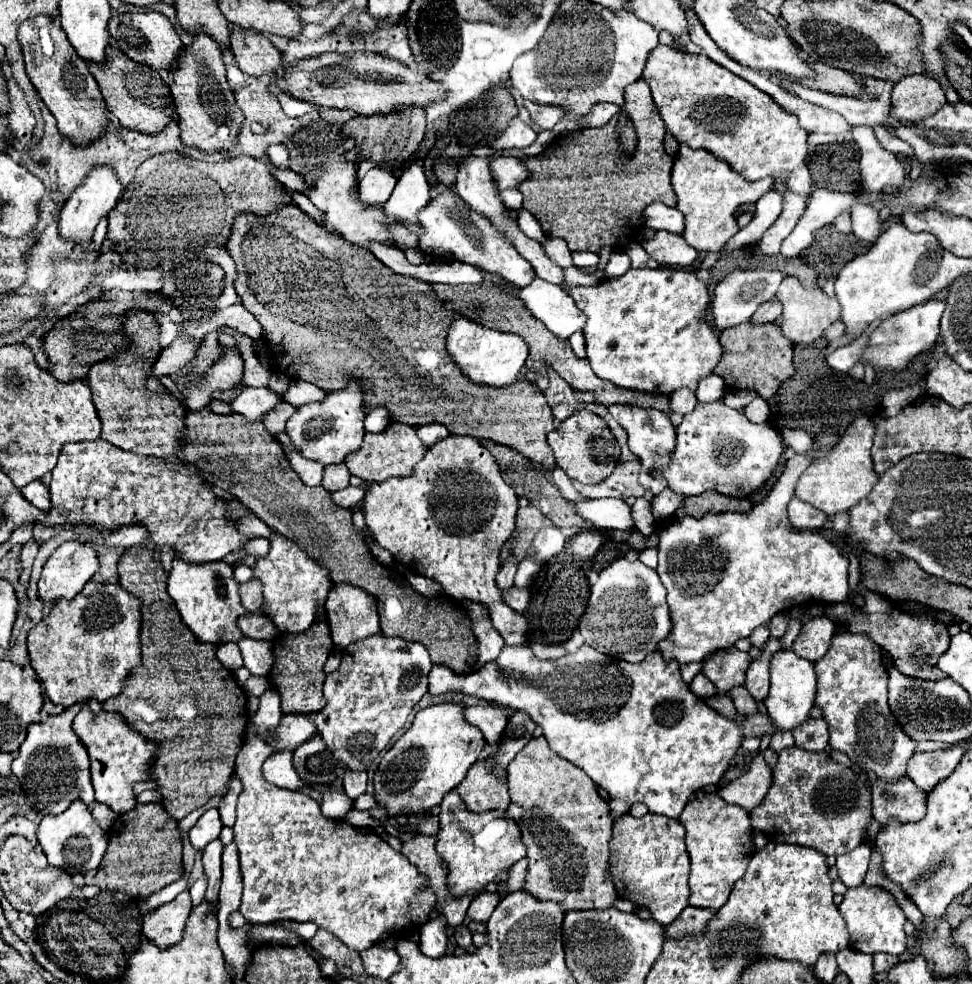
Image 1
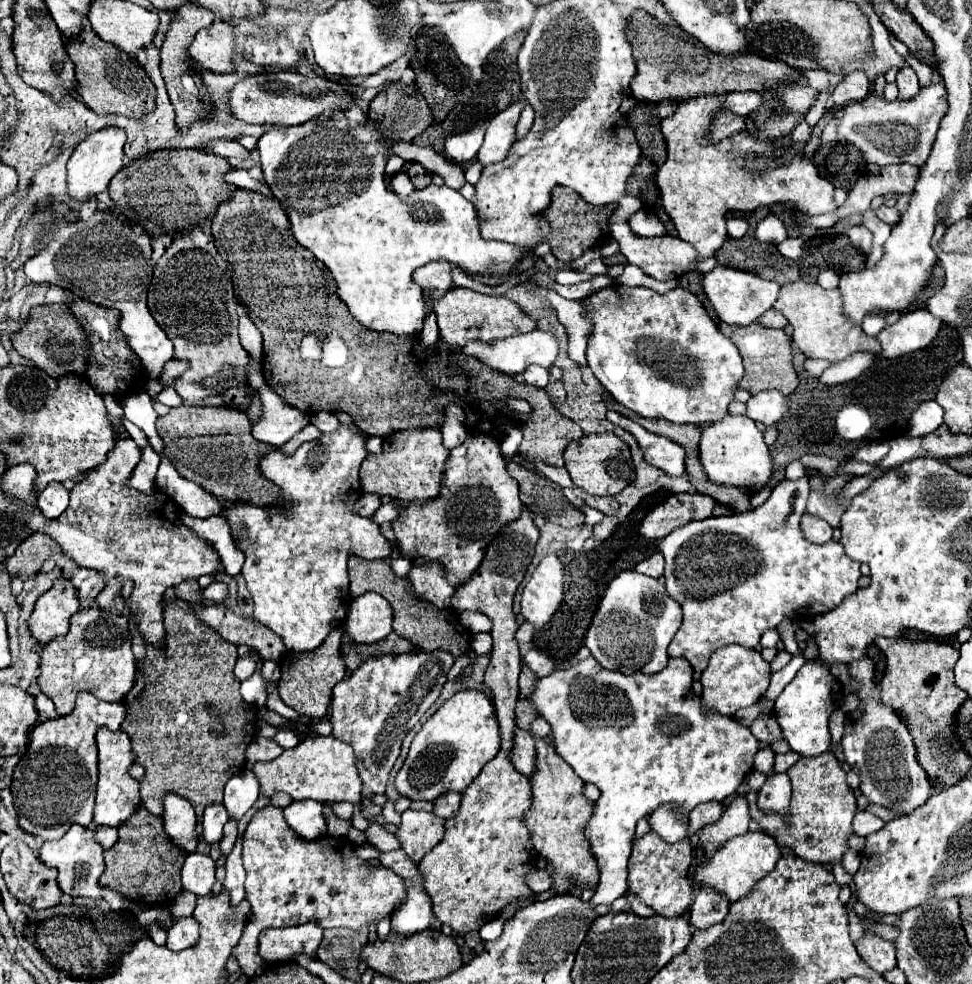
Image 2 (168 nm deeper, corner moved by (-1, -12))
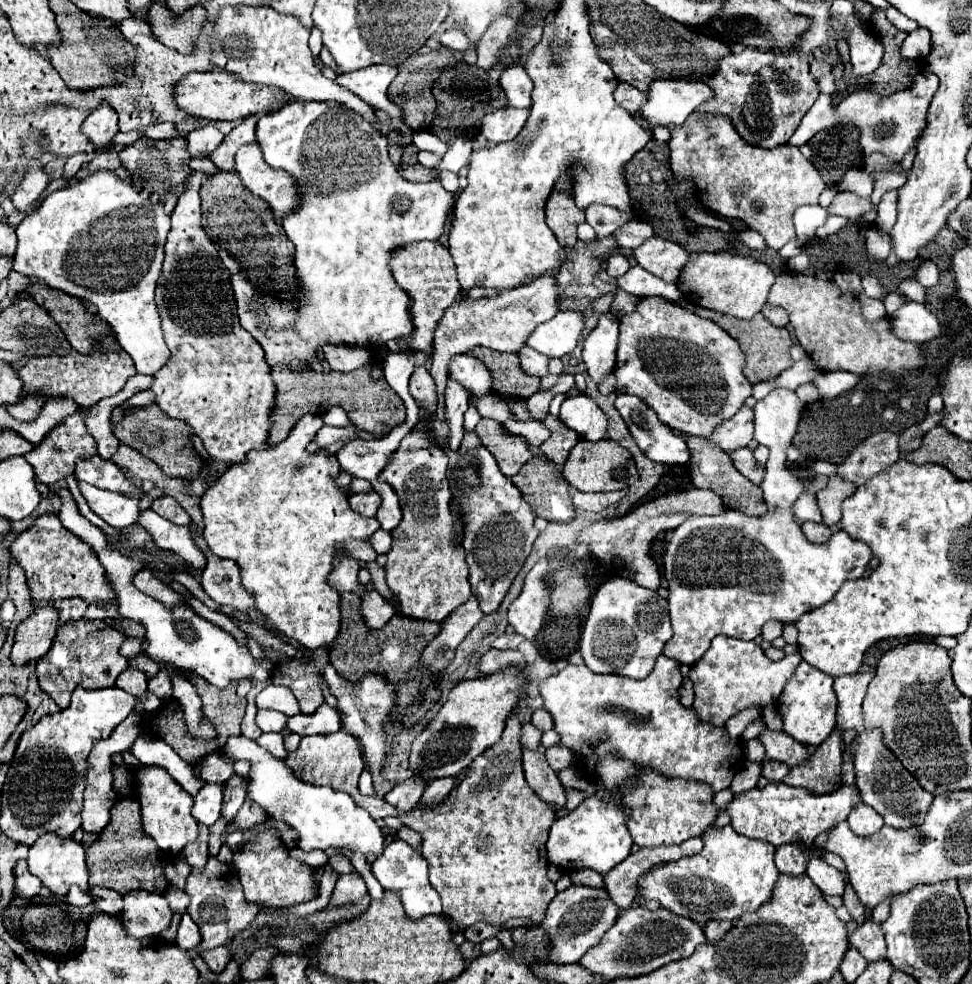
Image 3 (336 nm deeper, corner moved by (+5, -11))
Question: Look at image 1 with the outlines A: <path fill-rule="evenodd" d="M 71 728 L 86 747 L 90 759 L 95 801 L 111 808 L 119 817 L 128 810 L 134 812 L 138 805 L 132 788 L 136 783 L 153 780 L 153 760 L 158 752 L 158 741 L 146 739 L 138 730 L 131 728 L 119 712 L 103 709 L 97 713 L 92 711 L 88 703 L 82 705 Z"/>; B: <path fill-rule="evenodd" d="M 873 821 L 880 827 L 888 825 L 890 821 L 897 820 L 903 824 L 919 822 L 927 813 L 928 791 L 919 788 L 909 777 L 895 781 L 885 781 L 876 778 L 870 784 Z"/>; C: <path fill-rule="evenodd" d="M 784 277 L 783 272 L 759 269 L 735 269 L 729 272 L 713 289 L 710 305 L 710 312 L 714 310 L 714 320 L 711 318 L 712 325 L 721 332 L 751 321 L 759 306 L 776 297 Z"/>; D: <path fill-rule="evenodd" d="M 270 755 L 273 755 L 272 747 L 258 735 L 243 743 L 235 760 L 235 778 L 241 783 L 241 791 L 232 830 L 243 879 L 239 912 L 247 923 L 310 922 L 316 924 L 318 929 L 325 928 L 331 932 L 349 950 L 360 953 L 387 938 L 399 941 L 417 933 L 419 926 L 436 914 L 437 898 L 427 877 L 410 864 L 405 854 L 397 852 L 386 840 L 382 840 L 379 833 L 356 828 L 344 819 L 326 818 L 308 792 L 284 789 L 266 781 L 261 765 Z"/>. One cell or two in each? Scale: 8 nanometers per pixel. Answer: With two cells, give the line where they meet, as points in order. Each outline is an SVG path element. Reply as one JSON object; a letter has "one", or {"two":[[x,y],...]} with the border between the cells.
{"A":"one","B":"one","C":"one","D":"one"}

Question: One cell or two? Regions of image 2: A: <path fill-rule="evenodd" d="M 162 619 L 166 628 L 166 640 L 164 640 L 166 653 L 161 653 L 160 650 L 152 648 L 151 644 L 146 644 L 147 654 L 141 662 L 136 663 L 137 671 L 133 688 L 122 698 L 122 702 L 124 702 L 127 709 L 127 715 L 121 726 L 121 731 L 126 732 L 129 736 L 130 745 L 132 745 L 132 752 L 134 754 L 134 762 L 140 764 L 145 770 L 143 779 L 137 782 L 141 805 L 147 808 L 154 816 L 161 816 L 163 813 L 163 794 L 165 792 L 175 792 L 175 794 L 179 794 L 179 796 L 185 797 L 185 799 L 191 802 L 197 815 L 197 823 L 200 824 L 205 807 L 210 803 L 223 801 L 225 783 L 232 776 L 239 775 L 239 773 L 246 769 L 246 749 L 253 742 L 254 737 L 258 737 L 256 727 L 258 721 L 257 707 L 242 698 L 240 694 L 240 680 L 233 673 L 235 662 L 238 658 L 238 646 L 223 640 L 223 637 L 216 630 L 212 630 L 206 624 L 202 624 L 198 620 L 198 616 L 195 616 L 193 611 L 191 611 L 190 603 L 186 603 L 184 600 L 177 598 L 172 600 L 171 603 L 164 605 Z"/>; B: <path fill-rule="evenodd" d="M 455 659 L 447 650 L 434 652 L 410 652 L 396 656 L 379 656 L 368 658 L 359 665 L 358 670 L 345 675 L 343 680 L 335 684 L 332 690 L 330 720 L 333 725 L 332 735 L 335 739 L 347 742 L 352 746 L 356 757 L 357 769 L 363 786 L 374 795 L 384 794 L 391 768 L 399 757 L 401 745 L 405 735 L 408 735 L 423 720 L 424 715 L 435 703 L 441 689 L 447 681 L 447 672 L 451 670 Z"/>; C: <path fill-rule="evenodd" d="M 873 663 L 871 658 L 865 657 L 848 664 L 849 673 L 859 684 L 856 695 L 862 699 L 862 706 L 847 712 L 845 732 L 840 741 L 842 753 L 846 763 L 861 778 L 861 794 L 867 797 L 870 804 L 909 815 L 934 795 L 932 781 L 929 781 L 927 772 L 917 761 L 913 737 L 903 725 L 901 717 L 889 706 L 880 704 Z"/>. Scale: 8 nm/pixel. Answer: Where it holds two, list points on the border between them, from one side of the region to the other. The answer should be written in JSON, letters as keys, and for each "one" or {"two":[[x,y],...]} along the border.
{"A":"one","B":"one","C":"one"}

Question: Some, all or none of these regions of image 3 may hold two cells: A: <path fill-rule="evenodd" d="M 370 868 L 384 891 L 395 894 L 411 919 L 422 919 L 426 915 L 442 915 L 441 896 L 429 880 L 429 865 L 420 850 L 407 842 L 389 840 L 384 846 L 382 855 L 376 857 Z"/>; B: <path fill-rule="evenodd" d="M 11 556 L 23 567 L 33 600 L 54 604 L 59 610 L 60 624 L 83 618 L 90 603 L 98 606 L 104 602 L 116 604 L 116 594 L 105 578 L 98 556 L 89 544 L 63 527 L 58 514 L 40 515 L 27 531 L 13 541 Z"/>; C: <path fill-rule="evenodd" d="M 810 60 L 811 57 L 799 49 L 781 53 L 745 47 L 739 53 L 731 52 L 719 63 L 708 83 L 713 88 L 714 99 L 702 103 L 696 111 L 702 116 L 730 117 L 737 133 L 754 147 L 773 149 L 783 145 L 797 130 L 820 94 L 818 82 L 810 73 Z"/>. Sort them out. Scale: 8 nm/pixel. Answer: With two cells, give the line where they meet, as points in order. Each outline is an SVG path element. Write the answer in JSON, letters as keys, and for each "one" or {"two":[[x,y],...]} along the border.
{"A":"one","B":{"two":[[53,603],[64,597],[78,596],[87,604]]},"C":"one"}

